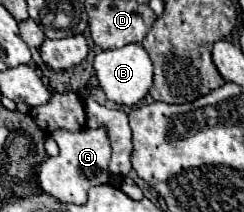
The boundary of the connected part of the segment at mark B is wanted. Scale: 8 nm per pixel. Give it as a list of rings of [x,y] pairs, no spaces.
[[[137,43],[125,45],[121,49],[113,49],[113,51],[97,53],[93,67],[107,99],[121,107],[135,107],[137,103],[141,103],[153,85],[153,63],[147,51]]]

